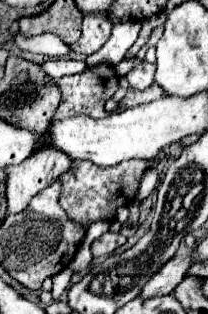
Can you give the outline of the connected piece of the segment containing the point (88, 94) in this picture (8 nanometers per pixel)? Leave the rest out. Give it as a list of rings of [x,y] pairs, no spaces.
[[[102,62],[96,66],[86,68],[80,74],[72,74],[72,76],[62,76],[62,78],[46,78],[48,84],[56,84],[60,86],[60,106],[56,108],[54,118],[66,118],[66,116],[92,116],[92,118],[104,118],[110,112],[106,110],[106,102],[114,96],[114,92],[118,90],[120,78],[116,74],[116,70],[112,68],[112,64]]]

